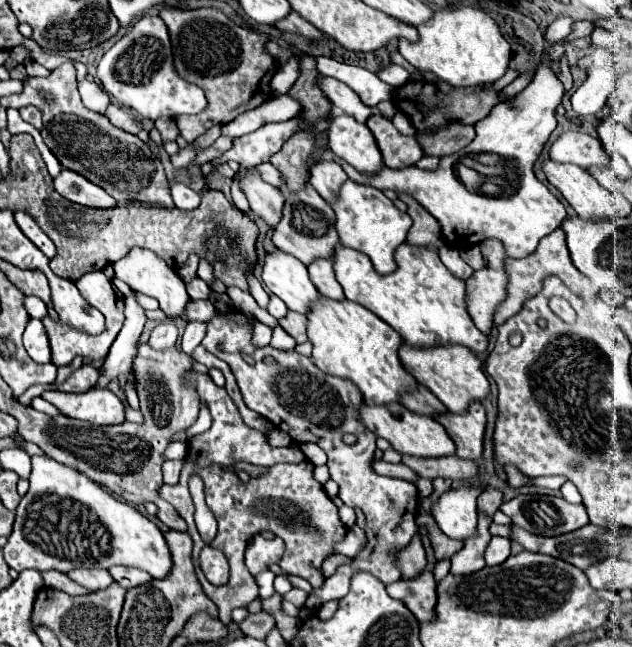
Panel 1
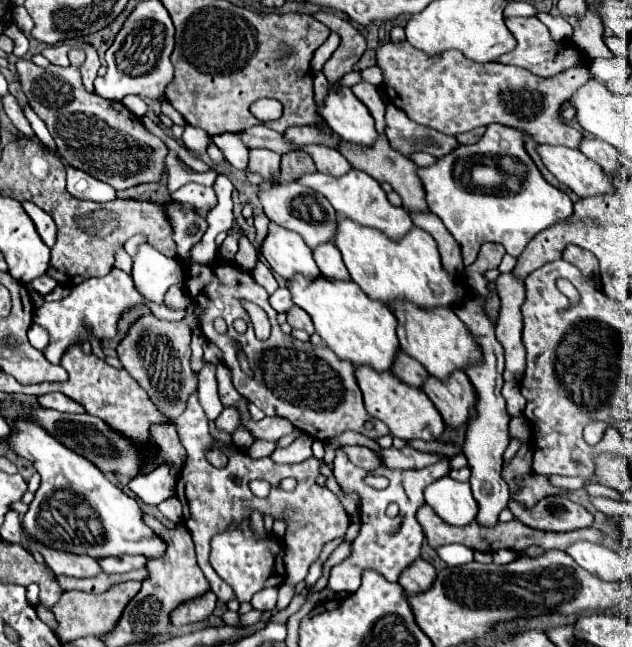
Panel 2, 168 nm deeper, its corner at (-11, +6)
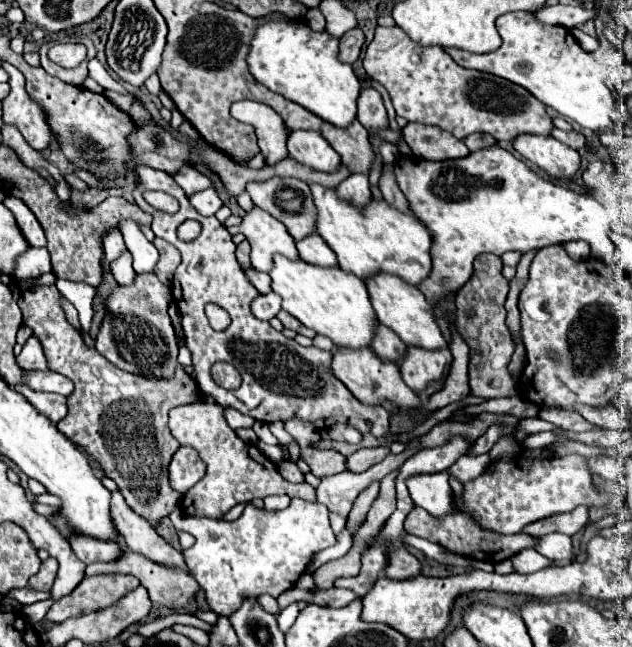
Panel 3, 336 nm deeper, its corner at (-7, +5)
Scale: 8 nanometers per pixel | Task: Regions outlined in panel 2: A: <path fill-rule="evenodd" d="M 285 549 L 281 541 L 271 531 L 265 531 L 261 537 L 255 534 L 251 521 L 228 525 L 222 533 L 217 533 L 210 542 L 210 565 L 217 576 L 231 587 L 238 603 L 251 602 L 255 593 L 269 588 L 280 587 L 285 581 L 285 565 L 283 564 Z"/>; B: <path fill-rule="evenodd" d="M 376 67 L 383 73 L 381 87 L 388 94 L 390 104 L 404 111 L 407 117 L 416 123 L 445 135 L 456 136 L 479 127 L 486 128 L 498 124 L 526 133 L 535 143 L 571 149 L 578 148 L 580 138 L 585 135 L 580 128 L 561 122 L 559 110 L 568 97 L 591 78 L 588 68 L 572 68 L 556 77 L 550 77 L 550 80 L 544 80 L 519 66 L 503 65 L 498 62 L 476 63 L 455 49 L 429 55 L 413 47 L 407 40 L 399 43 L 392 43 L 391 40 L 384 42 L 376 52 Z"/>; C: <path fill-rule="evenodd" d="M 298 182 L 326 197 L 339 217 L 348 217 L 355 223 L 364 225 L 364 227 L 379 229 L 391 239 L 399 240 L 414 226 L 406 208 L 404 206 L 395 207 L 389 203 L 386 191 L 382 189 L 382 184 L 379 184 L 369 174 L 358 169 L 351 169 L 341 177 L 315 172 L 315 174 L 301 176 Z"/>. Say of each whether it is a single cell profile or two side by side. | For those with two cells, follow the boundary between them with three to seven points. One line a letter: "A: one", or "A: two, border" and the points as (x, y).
A: one
B: one
C: one

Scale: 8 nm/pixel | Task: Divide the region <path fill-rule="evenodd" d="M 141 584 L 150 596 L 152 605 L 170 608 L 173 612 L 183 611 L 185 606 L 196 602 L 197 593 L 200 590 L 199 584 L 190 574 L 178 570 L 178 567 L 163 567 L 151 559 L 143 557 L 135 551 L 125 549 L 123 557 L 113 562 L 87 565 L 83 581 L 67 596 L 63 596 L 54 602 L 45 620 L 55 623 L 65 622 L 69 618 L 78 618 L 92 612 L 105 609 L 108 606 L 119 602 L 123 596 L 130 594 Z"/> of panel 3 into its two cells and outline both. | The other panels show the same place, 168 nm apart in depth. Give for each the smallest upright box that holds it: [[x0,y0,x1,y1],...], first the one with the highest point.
[[85,549,200,612],[45,574,139,622]]

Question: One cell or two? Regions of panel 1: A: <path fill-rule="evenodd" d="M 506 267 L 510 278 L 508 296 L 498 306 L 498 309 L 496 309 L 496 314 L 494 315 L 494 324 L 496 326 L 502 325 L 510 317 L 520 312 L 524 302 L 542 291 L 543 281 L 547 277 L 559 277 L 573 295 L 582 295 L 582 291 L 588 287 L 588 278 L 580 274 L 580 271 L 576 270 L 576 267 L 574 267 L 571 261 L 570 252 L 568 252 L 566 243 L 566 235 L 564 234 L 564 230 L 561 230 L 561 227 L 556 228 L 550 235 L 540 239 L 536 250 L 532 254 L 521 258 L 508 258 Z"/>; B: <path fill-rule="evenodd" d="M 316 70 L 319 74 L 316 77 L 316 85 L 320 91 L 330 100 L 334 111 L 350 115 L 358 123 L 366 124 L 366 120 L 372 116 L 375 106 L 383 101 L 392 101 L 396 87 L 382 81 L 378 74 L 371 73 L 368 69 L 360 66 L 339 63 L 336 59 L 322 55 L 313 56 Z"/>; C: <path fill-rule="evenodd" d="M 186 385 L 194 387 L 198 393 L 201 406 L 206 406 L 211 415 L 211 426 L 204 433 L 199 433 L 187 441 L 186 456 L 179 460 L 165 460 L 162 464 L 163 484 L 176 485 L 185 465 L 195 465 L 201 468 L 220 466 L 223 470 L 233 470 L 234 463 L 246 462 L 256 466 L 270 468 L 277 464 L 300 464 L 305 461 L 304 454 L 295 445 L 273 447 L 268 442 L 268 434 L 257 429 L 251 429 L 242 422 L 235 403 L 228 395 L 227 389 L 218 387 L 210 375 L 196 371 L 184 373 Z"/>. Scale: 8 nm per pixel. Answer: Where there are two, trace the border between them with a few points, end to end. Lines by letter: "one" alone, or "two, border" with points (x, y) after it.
A: one
B: two, border (319, 74), (333, 76), (345, 82), (373, 109)
C: one

